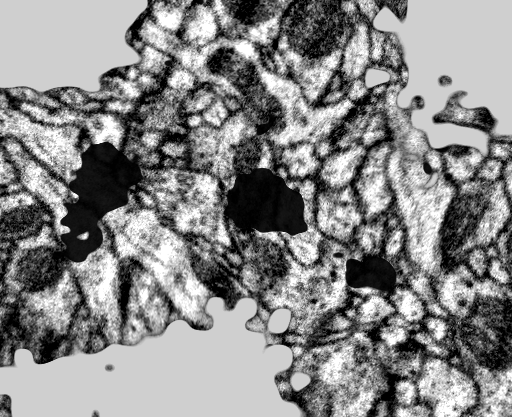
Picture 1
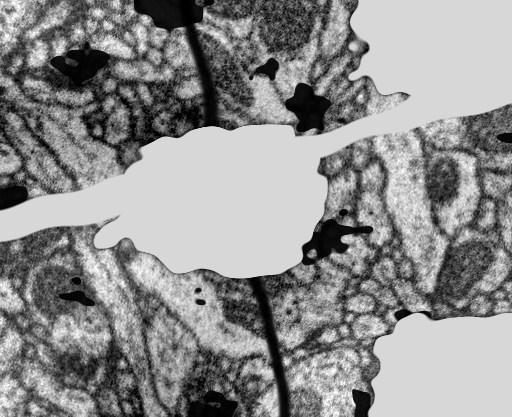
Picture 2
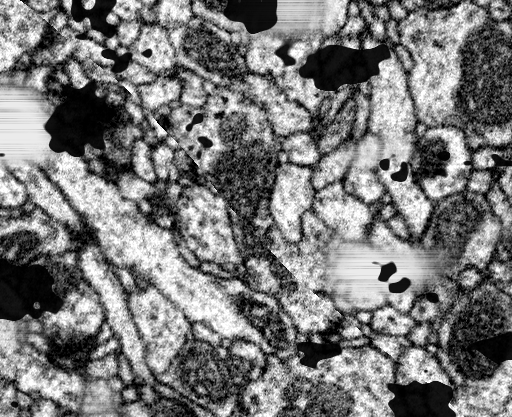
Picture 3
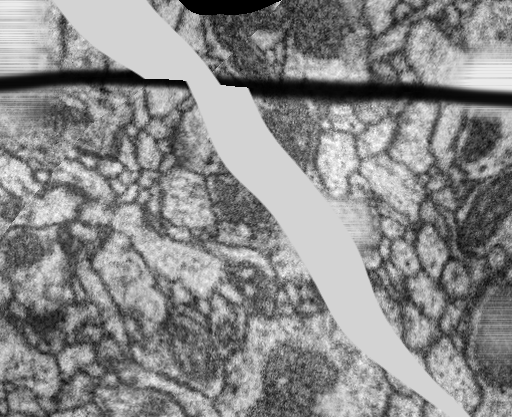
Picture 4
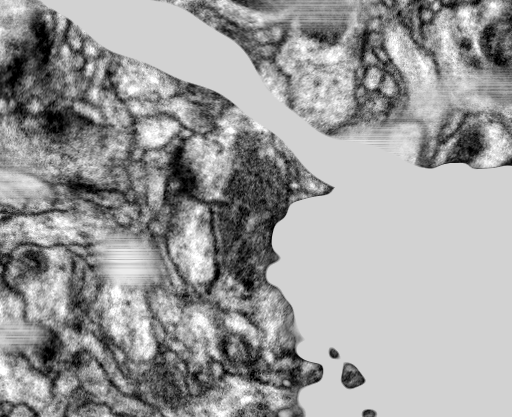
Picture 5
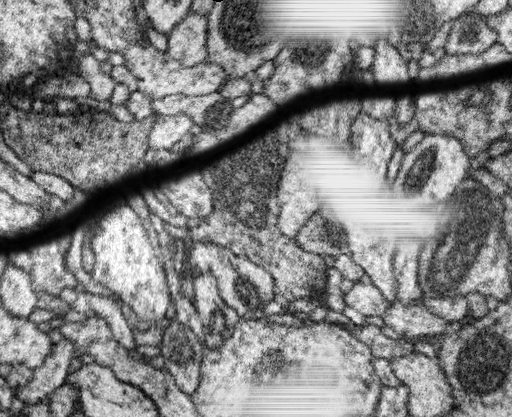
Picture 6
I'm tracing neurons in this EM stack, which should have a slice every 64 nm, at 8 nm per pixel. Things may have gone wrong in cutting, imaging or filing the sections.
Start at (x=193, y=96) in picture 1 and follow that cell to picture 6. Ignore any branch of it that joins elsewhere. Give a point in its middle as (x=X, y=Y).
(x=169, y=129)

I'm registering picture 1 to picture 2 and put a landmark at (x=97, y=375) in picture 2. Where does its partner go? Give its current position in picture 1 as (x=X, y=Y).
(x=64, y=343)

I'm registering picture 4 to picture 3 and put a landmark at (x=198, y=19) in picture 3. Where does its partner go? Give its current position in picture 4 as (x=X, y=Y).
(x=214, y=55)

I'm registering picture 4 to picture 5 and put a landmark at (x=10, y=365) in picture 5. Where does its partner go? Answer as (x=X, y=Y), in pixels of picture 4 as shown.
(x=9, y=343)

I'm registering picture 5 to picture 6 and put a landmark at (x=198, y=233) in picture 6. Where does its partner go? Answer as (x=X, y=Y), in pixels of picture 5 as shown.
(x=198, y=302)

